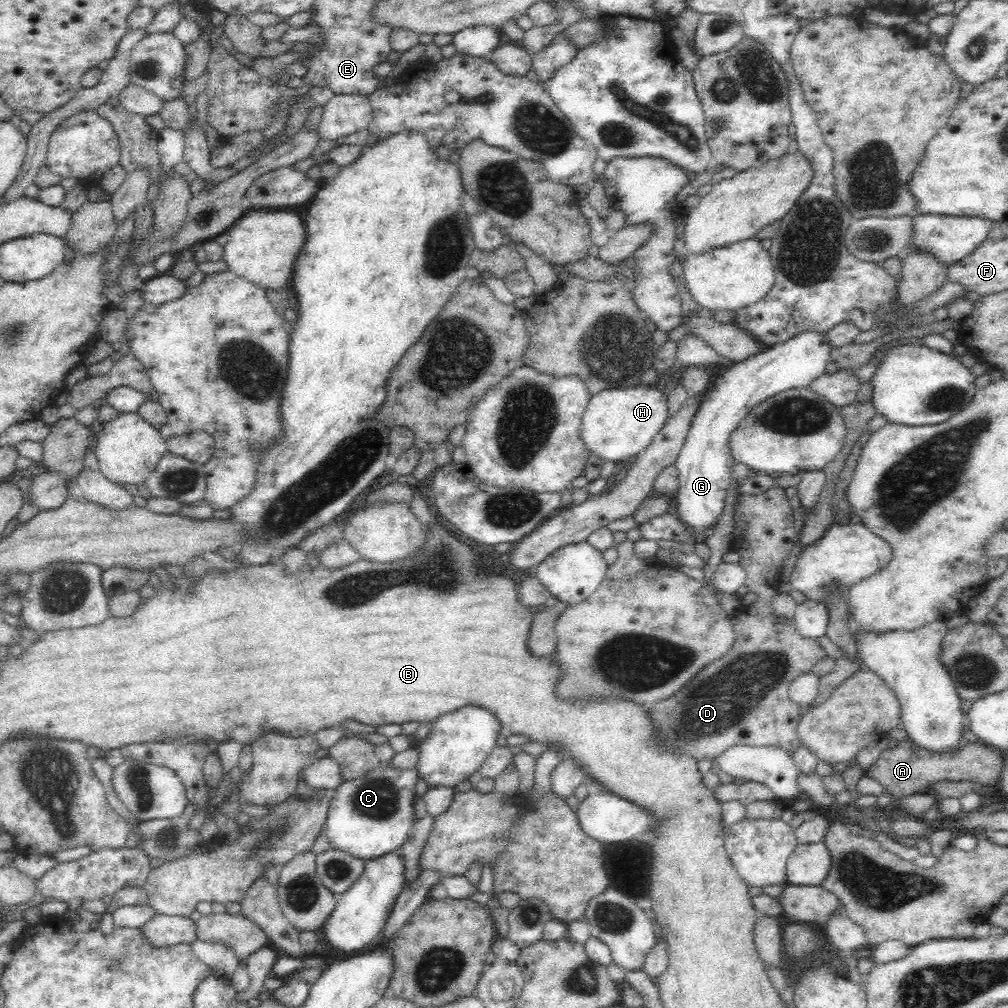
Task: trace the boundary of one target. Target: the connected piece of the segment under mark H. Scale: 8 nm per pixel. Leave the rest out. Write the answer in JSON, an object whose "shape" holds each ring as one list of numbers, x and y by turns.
{"shape":[[658,383,600,390,590,397,582,416,580,438,592,456,621,465,630,456,640,454,652,442,667,423,667,412,667,396,658,388]]}

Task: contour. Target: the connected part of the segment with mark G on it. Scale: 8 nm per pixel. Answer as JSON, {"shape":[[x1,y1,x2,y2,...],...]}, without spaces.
{"shape":[[805,330,786,342,768,347,765,352,722,367,723,374,716,379,714,387,705,392,675,460,679,478,679,487,674,494,676,510,687,528,700,534,720,520,724,512,726,491,730,488,731,472,736,463,728,448,730,434,756,404,784,390,809,387,813,380,820,378,829,363,832,347,825,333]]}

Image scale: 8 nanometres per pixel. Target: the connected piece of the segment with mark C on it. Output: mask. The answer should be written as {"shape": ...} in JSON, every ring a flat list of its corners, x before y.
{"shape":[[380,764,363,776,343,780,332,791,323,828,330,846,368,859,397,851,407,841,417,820,413,802,418,776,416,769,392,769,392,764]]}

